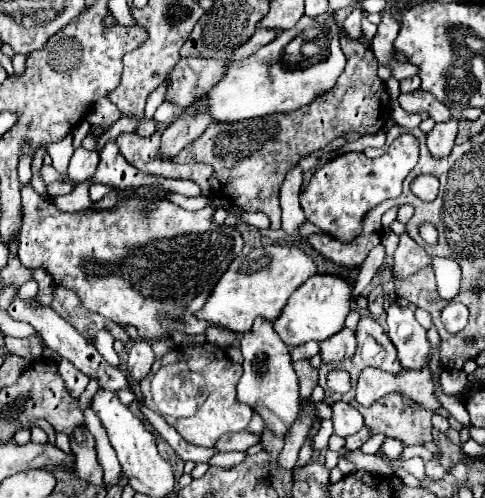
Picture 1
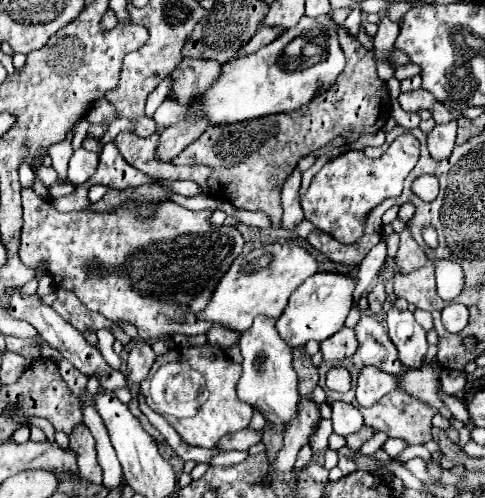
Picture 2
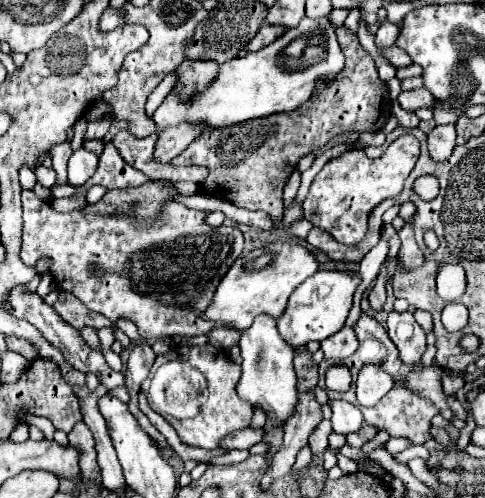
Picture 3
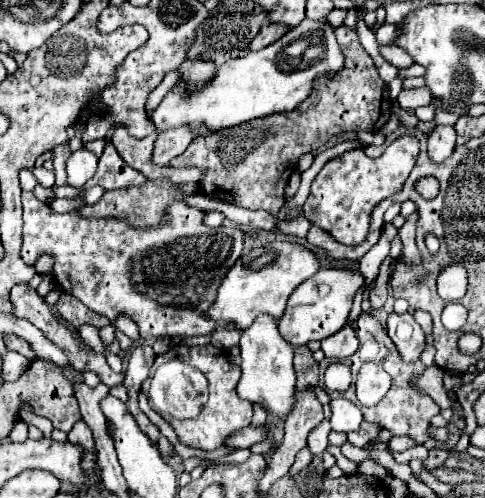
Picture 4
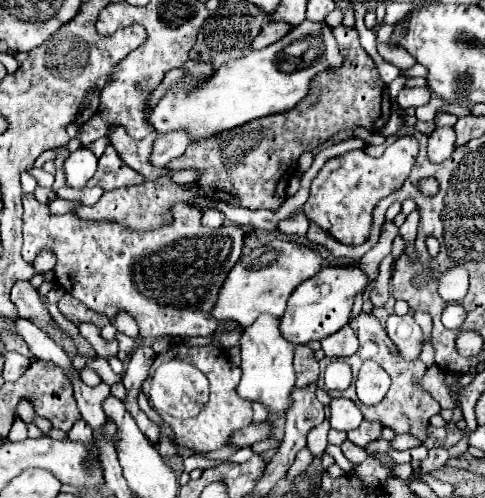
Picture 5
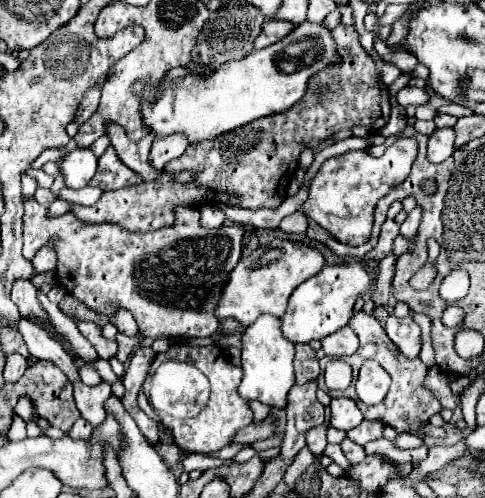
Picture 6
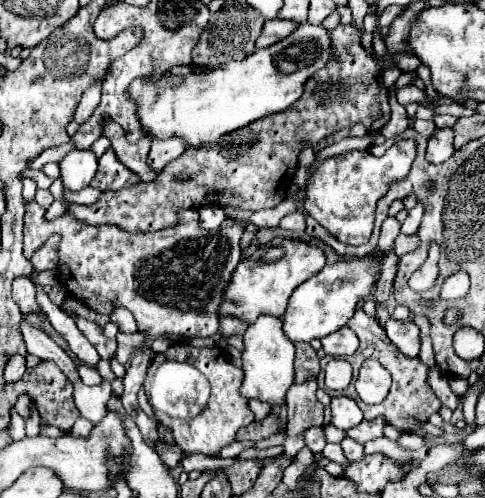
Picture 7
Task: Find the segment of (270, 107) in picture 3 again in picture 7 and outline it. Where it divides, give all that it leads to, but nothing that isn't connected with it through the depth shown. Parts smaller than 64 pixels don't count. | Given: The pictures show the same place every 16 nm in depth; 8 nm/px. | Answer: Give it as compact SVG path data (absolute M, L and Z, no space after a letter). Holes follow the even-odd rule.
M304 22L284 40L280 40L264 50L256 50L256 52L248 54L244 60L224 62L220 68L204 72L204 76L192 76L192 74L176 76L176 78L162 76L156 82L134 80L130 94L138 102L140 122L150 136L168 138L168 136L176 134L176 136L182 136L188 142L188 146L196 146L202 142L216 142L216 140L220 140L220 136L234 132L236 128L242 128L242 126L250 124L252 120L258 120L258 118L264 118L264 116L270 116L270 114L290 108L304 94L304 86L306 86L308 78L314 72L318 72L320 68L324 68L332 60L332 56L334 54L332 54L330 32L320 24L316 26L316 24Z

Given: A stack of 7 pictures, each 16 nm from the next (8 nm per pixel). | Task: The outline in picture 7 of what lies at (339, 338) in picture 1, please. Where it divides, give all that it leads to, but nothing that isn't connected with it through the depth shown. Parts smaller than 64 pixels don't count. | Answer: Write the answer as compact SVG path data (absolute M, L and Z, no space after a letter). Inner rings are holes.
M344 326L344 328L336 330L334 334L328 334L326 338L322 338L322 348L328 356L344 358L344 356L350 356L356 352L358 340L356 340L356 334L348 326Z

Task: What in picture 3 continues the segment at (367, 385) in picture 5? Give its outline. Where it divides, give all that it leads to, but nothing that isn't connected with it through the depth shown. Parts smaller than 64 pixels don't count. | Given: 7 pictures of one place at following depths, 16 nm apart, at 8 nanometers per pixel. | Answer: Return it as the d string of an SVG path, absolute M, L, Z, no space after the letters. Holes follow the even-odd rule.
M368 364L360 370L356 380L356 398L360 406L374 406L382 396L394 388L394 380L382 368Z

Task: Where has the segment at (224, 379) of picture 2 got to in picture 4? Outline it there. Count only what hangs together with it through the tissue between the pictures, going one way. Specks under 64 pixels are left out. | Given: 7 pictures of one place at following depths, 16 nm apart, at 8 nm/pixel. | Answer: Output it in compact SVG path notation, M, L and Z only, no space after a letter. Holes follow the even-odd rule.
M212 344L206 346L176 346L172 348L172 354L190 362L194 368L200 368L204 376L208 376L208 388L210 388L210 398L208 404L204 404L202 412L194 420L168 420L170 426L176 430L178 438L182 444L192 446L192 448L202 448L202 450L216 450L224 442L224 438L244 426L250 426L252 420L252 404L246 400L240 400L236 394L236 386L240 380L240 366L232 364L226 356L224 350L214 348Z

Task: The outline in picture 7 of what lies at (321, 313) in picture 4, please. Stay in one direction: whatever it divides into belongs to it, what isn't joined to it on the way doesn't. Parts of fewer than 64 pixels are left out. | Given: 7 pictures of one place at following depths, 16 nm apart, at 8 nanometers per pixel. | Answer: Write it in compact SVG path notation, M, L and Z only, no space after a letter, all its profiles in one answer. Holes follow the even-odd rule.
M368 258L342 260L336 264L326 264L316 276L312 276L312 280L300 284L300 288L296 288L296 292L290 296L286 314L282 318L282 330L290 342L310 342L340 330L352 318L356 302L374 290L376 278L380 274L380 264L382 260Z

